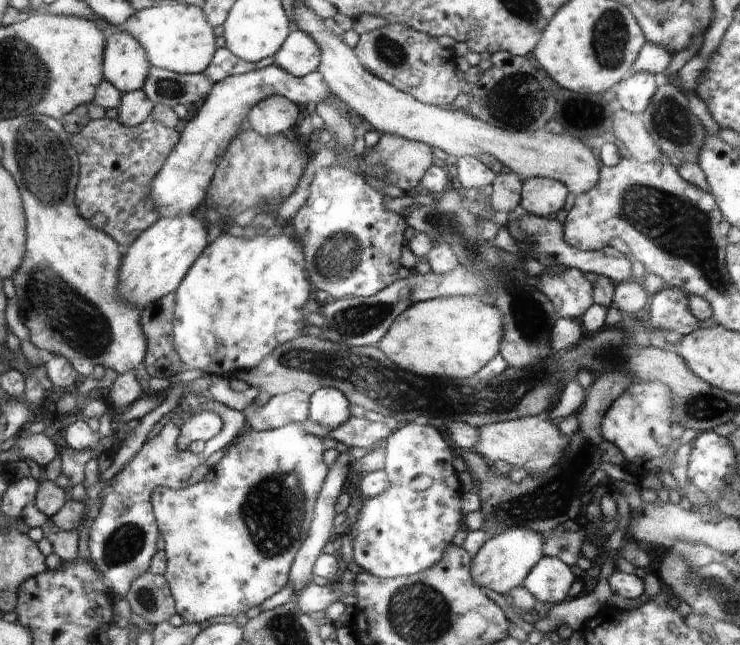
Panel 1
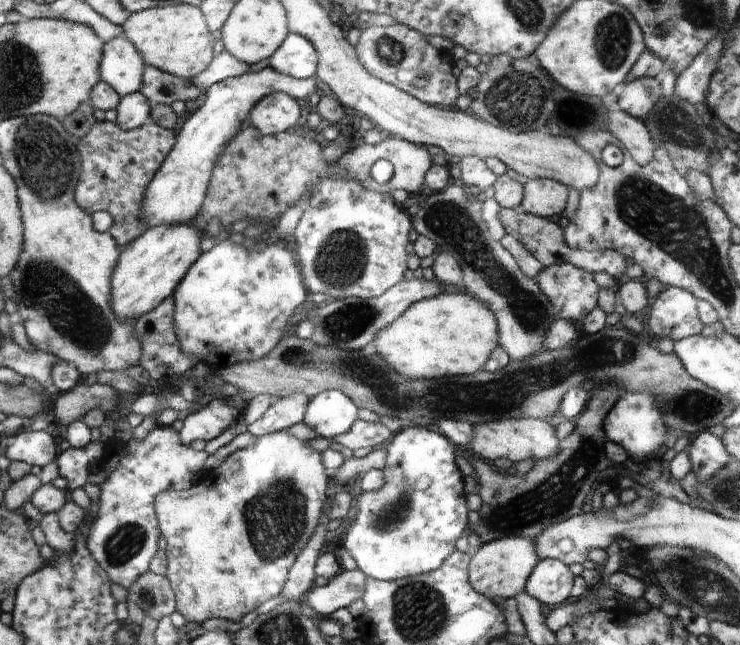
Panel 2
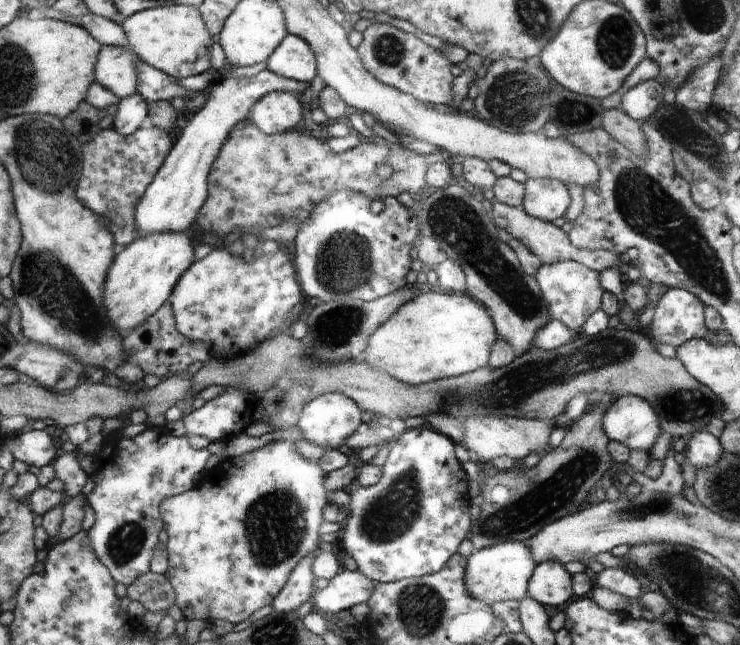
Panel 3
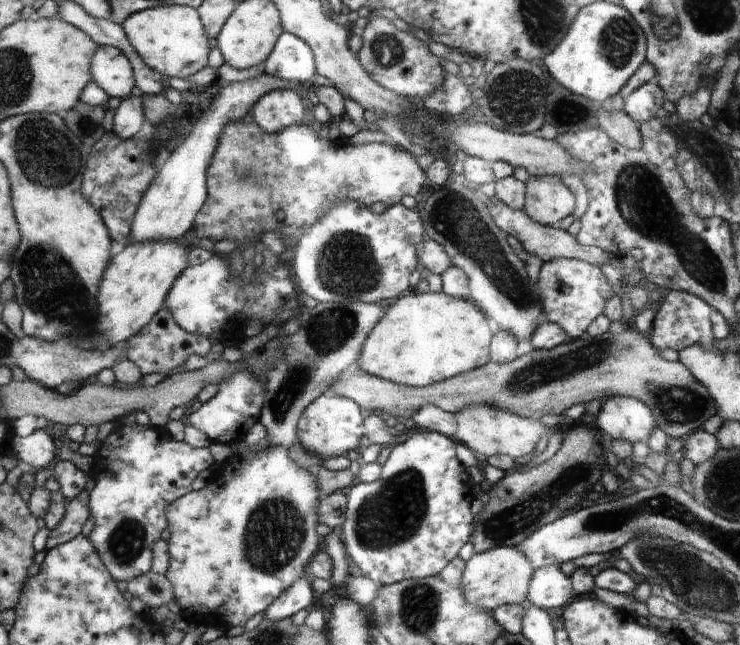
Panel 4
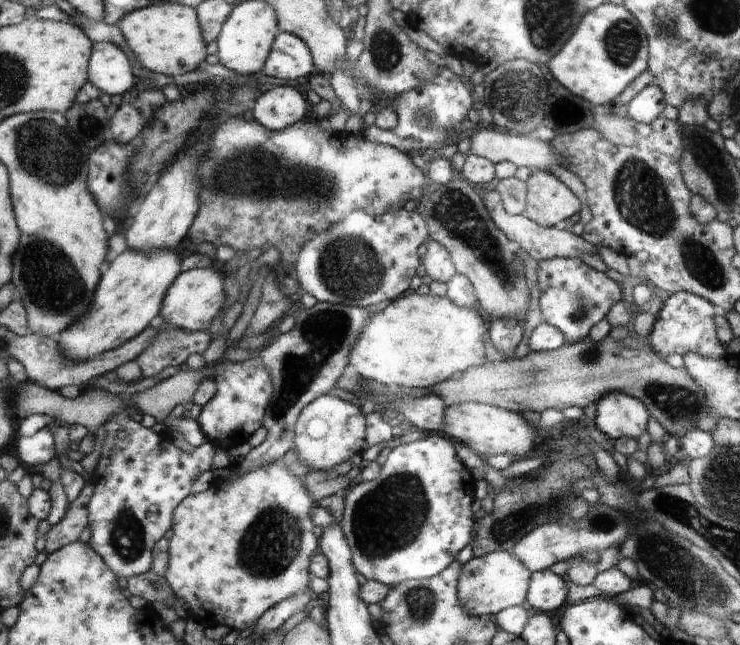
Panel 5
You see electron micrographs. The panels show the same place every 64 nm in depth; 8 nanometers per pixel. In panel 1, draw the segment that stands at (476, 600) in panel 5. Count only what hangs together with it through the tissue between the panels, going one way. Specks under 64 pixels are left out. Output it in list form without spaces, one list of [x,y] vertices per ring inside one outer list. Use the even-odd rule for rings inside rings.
[[[507,528],[499,535],[490,536],[474,555],[473,581],[479,587],[500,595],[522,587],[529,572],[544,558],[543,535],[519,528]]]

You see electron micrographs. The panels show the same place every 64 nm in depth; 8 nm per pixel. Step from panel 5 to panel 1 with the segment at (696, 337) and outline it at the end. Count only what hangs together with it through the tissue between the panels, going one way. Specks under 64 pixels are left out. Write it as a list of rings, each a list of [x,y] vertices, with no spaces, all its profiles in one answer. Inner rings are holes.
[[[668,287],[650,297],[648,326],[673,332],[681,337],[700,328],[699,320],[690,310],[688,293],[678,287]]]

